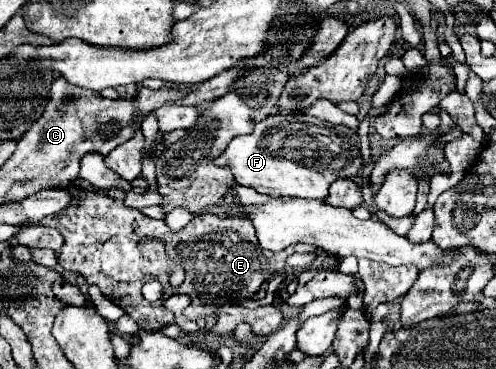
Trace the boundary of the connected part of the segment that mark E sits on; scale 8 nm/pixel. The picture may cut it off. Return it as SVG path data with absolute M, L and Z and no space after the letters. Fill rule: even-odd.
M68 186L68 190L72 192L72 204L64 212L40 222L40 226L56 228L64 238L63 246L55 252L58 263L65 270L82 274L88 284L96 284L102 294L134 318L142 330L162 330L174 324L174 316L164 310L162 300L148 302L142 296L140 290L150 278L156 278L164 286L166 296L188 294L192 298L192 304L184 310L186 318L198 320L218 314L220 322L210 330L214 334L230 334L240 322L248 322L254 334L268 336L284 324L284 316L274 304L262 306L260 310L234 304L236 300L254 300L264 280L284 270L286 258L294 254L294 246L278 254L262 250L252 222L246 216L220 218L202 214L192 218L180 232L172 232L164 220L146 218L140 210L126 208L124 202L112 200L104 192L88 192L76 186ZM110 240L112 252L108 248ZM178 264L184 266L186 280L180 288L170 290L168 276Z

